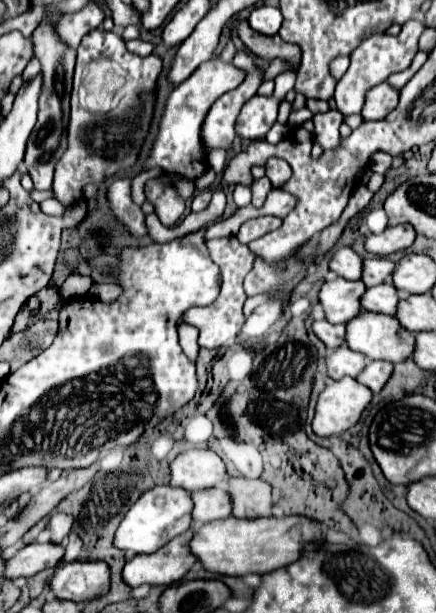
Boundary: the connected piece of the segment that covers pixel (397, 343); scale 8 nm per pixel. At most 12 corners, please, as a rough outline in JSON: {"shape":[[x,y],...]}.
{"shape":[[361,311],[347,323],[349,349],[373,361],[413,355],[415,333],[391,315]]}

